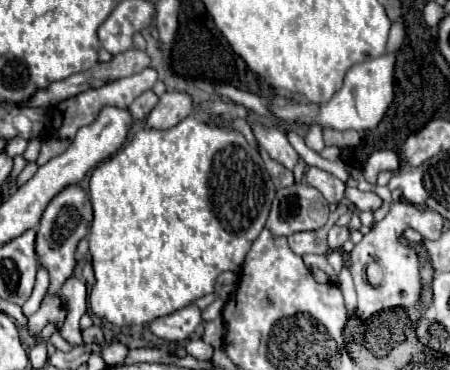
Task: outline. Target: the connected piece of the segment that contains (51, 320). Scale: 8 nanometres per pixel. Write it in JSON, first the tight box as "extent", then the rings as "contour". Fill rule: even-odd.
{"extent":[29,294,67,336],"contour":[[[45,294],[39,310],[35,314],[29,316],[29,332],[35,336],[39,334],[47,324],[55,324],[57,328],[63,326],[67,316],[67,306],[65,306],[65,298],[57,296],[57,294]]]}

